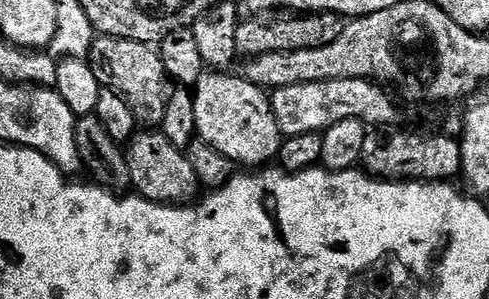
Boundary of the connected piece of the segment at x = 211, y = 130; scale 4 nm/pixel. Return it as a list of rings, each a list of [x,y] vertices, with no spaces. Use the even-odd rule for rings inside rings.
[[[205,70],[194,87],[194,120],[197,137],[214,146],[218,154],[226,154],[226,158],[230,158],[233,165],[247,166],[252,170],[271,165],[279,157],[280,145],[286,138],[280,133],[278,118],[274,118],[269,93],[254,82],[244,79],[243,75],[228,75],[232,74],[225,74],[220,70]]]

